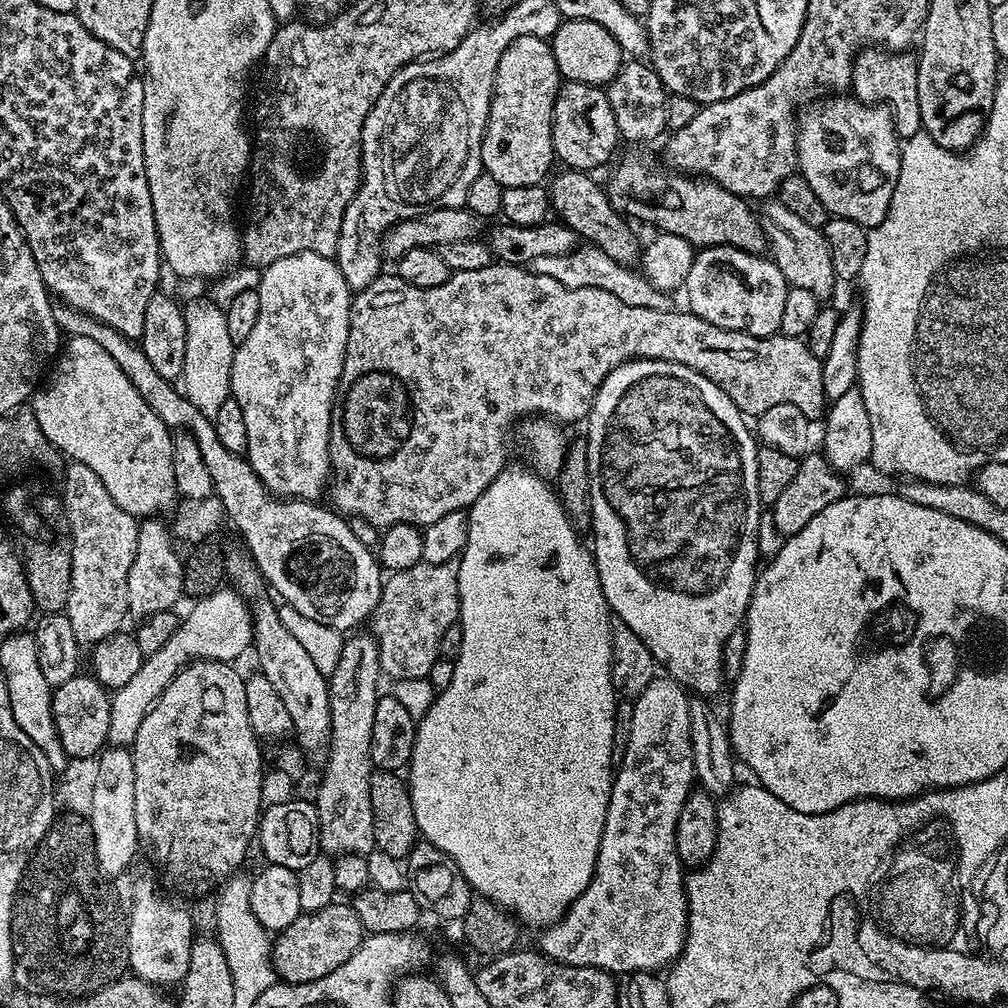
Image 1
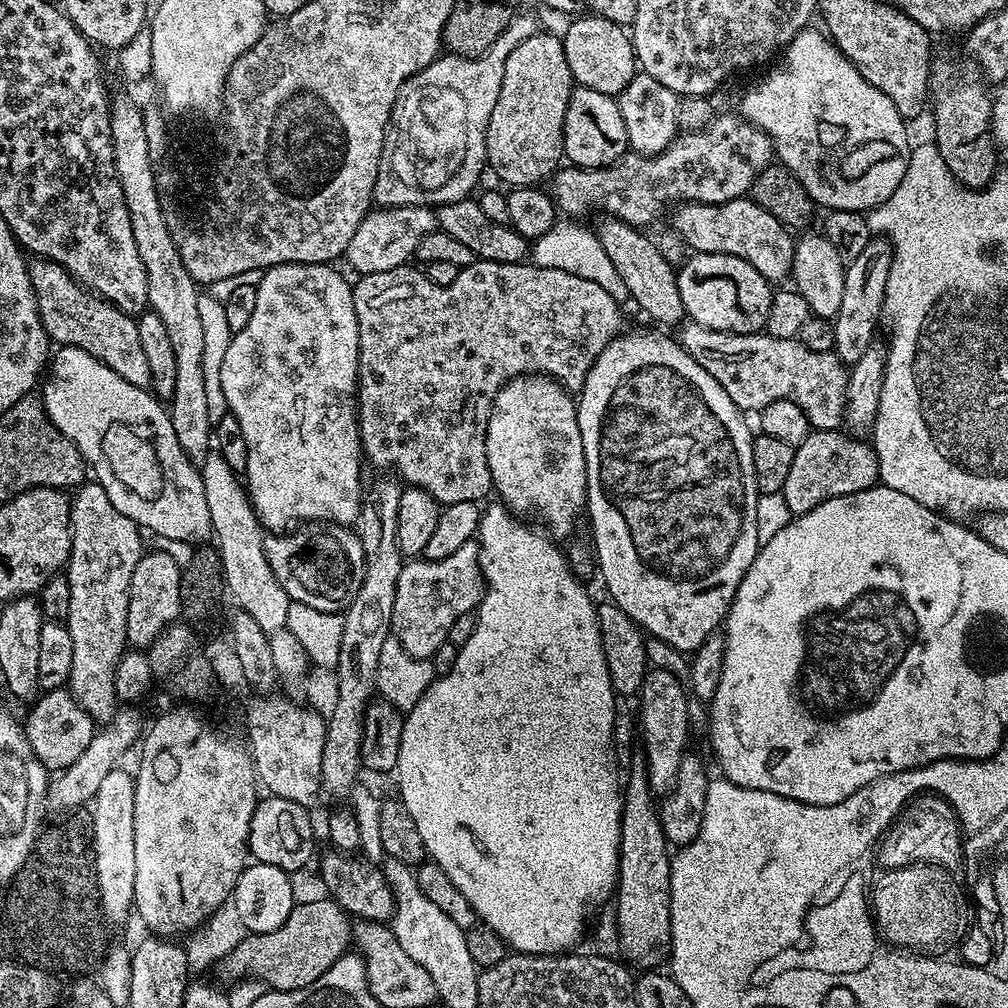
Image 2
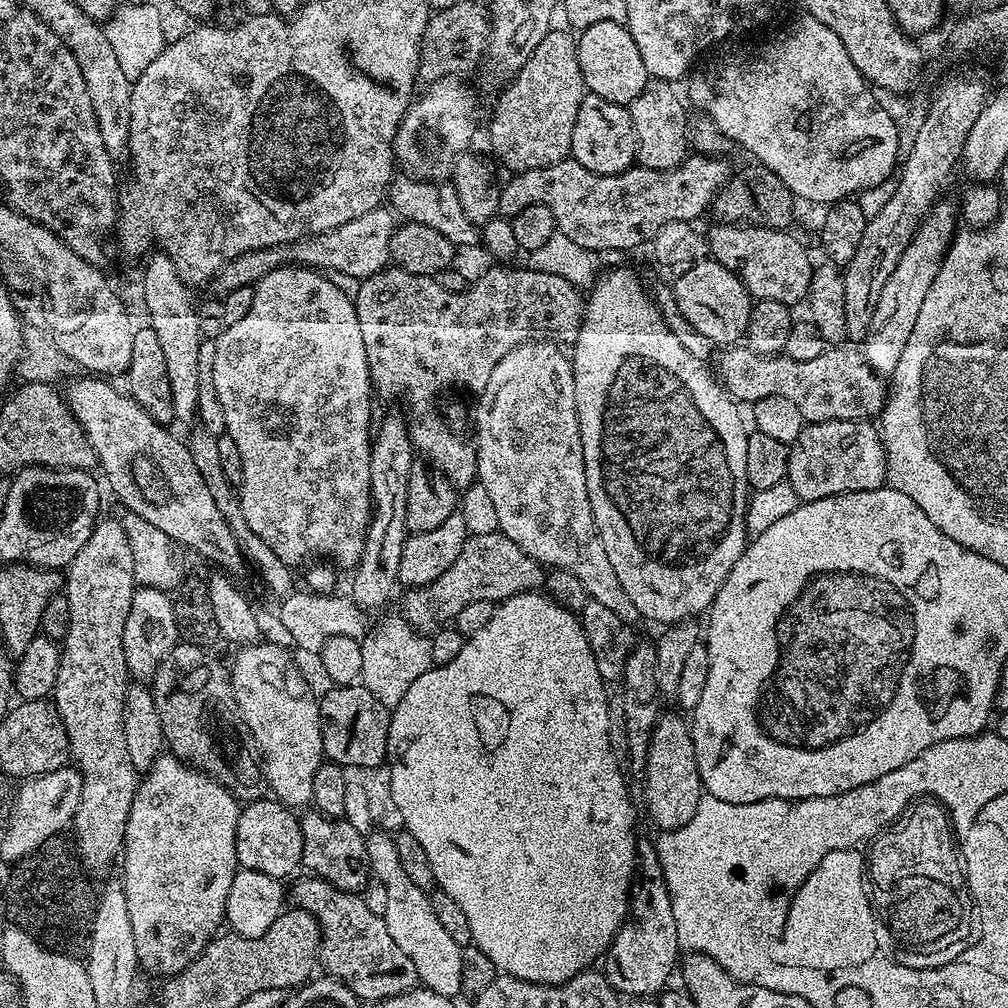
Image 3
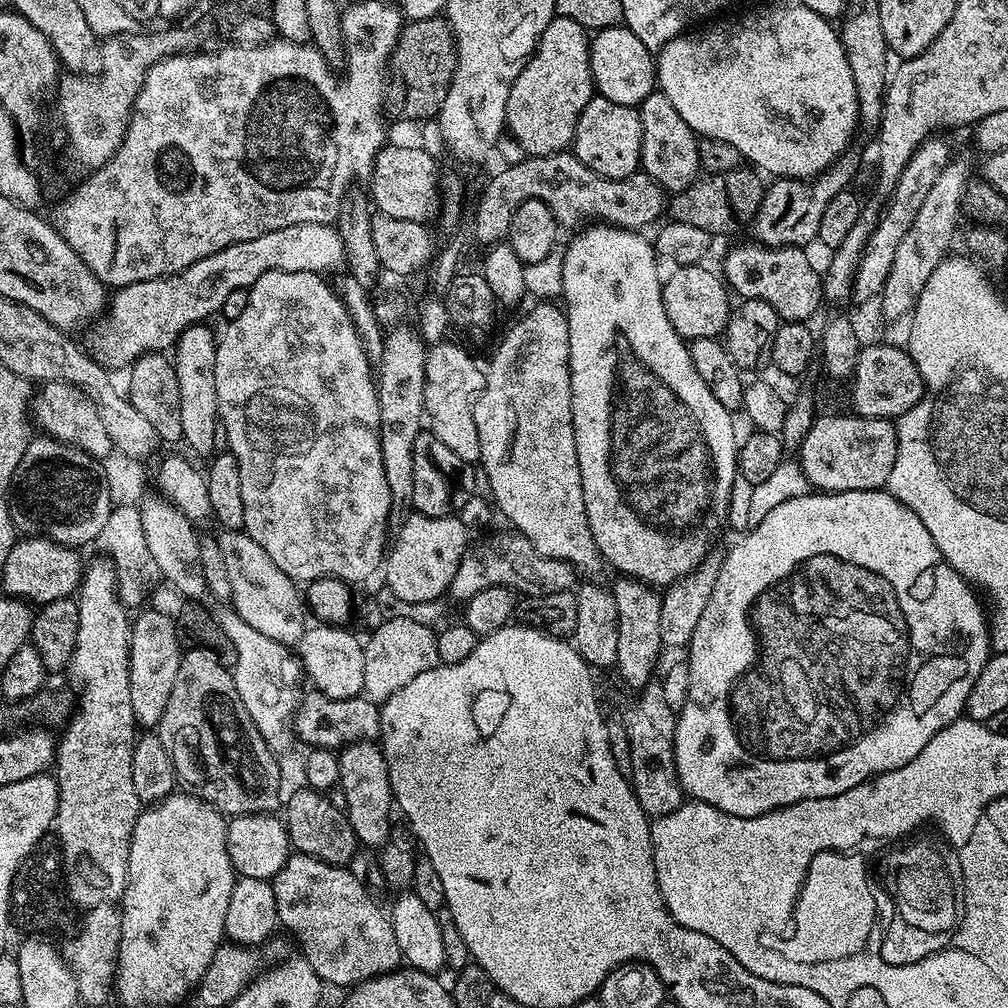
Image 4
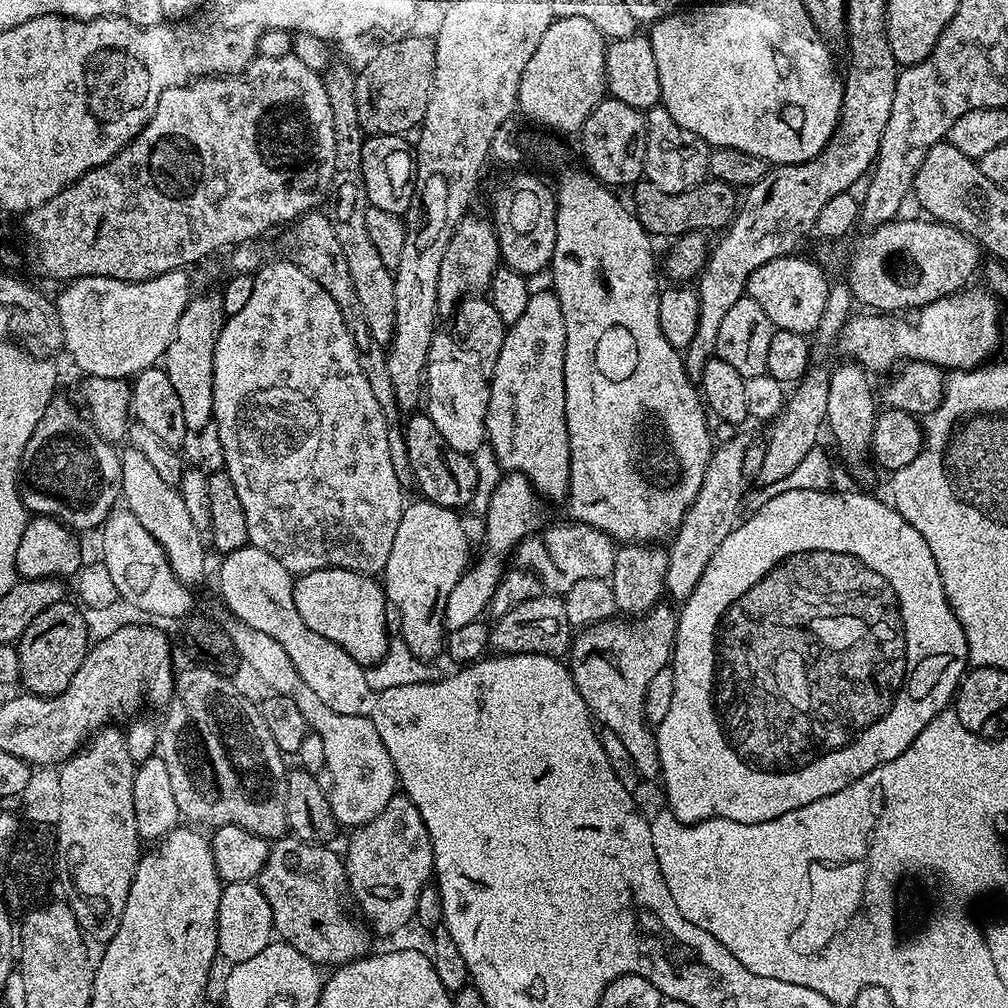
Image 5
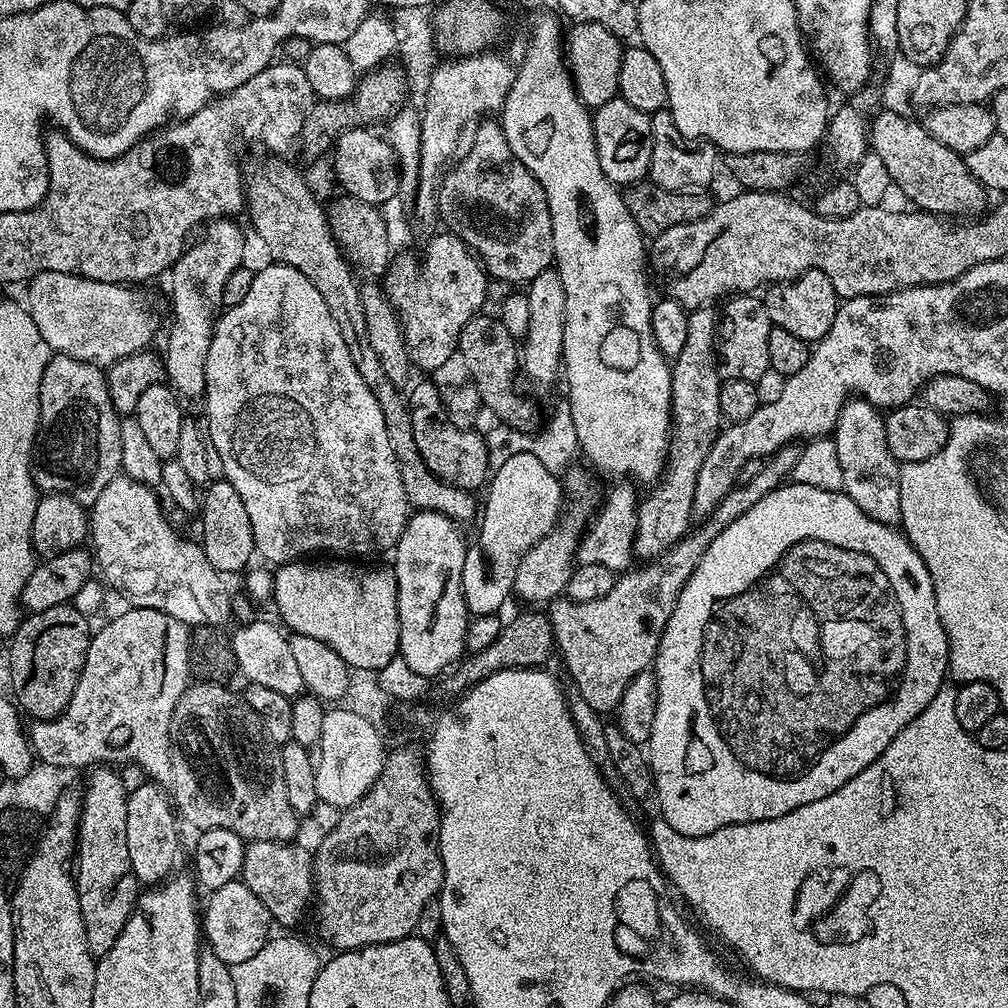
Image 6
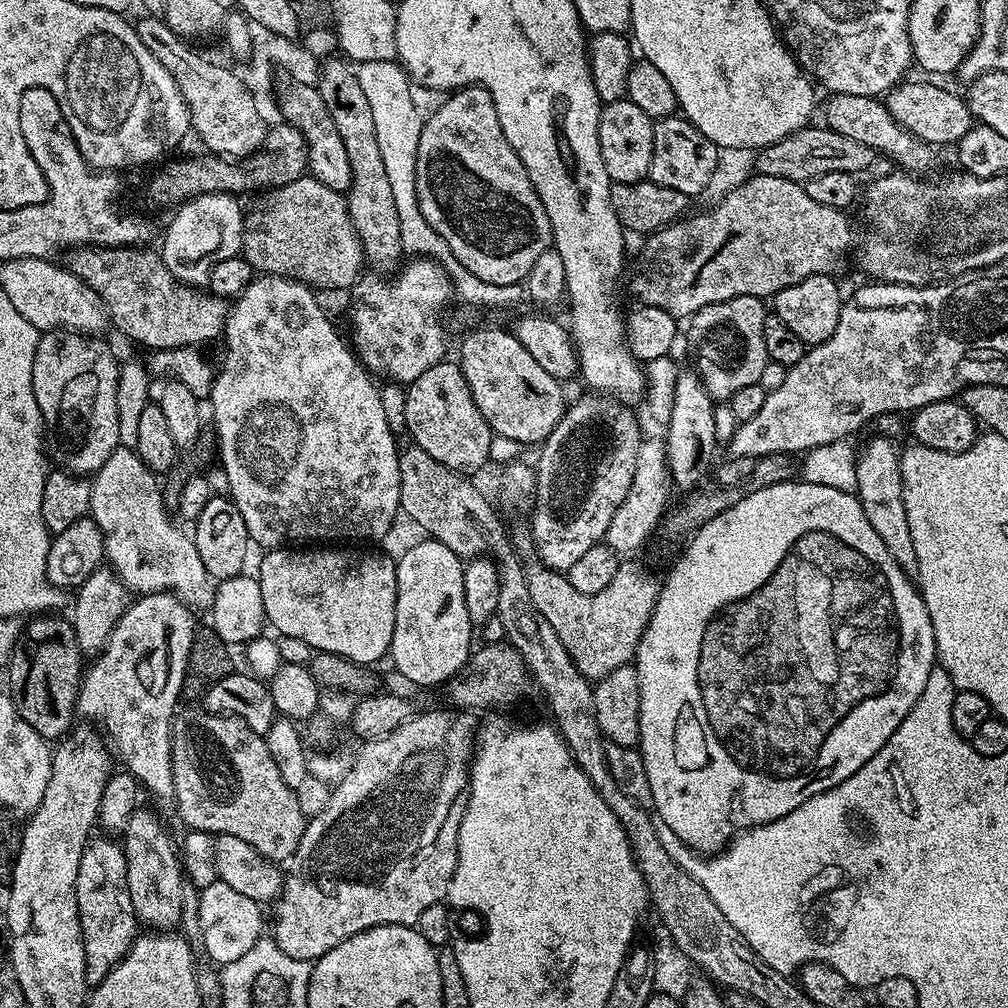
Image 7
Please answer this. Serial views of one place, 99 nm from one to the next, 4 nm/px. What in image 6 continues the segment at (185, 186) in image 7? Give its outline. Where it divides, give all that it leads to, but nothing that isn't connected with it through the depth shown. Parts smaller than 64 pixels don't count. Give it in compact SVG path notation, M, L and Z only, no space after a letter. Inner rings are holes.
M386 63L367 71L359 77L356 88L346 100L315 101L314 107L304 124L299 143L312 156L320 156L329 151L336 143L336 137L348 130L374 126L376 122L386 122L405 105L409 95L405 69L398 64ZM406 98L406 101L404 101Z

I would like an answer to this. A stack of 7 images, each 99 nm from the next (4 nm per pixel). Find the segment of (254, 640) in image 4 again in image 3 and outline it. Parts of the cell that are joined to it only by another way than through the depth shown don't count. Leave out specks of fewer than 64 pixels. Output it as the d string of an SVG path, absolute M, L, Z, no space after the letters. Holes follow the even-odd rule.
M260 640L243 645L237 652L230 668L232 689L259 748L265 783L279 802L291 808L307 807L313 798L314 773L324 762L319 701L296 668L289 649Z

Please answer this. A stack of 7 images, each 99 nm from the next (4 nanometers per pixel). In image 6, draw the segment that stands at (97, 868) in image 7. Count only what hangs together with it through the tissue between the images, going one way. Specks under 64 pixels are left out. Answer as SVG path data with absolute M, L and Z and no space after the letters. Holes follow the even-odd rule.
M96 766L88 774L88 785L82 791L80 805L78 863L75 865L74 875L76 892L80 895L78 906L82 910L82 922L86 926L88 950L99 958L106 954L106 950L110 950L110 946L114 946L114 942L118 942L122 926L126 926L131 918L138 899L138 881L130 864L130 849L126 846L126 802L129 792L122 786L122 778L115 767Z

